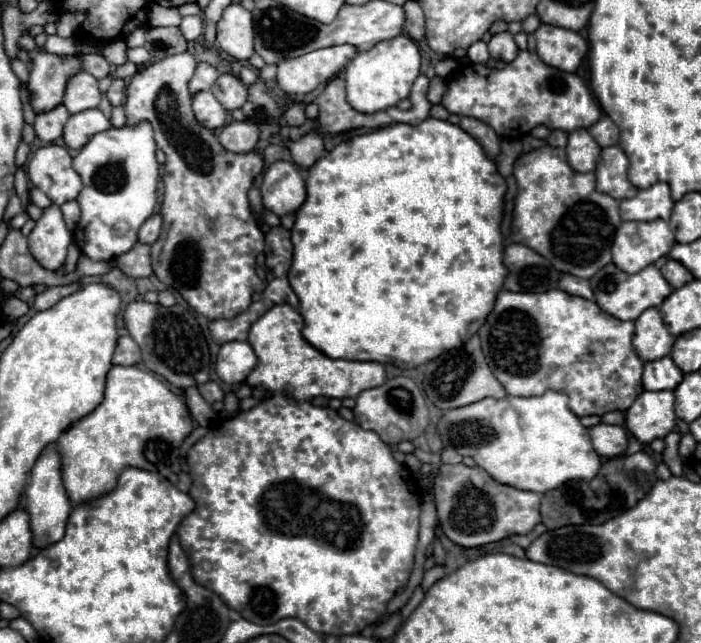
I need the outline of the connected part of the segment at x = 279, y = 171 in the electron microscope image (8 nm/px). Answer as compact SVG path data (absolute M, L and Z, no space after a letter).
M287 161L269 165L263 175L261 197L263 205L279 217L295 213L305 201L305 181L301 179L299 169Z

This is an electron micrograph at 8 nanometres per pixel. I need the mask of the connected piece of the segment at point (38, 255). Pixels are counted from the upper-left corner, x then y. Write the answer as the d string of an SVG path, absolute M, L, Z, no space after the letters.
M49 205L47 209L43 209L41 219L35 223L27 239L33 257L45 269L59 269L65 263L67 247L73 241L69 229L65 227L63 213L57 205Z

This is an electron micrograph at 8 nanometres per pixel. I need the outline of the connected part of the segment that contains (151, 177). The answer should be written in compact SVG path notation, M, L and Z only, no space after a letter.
M149 121L137 125L111 127L97 133L73 159L73 169L83 181L83 189L77 195L81 207L81 219L73 231L75 243L93 261L113 261L127 253L135 241L137 231L147 217L153 215L157 203L159 163L155 159L155 139Z

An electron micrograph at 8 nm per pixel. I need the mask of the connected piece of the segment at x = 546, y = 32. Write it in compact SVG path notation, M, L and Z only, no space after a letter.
M541 25L535 31L537 55L547 65L555 65L567 73L577 71L581 59L587 53L587 41L577 33L555 25Z

